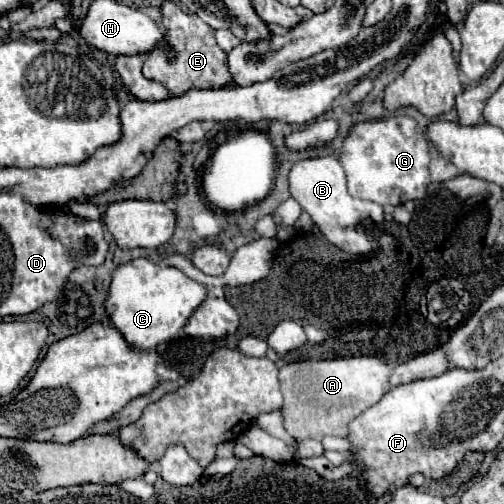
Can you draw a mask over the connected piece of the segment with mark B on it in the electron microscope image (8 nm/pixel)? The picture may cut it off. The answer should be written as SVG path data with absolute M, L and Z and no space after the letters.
M315 156L299 160L289 174L291 196L301 204L305 212L311 214L313 222L321 234L349 254L367 254L377 248L377 236L369 236L369 228L383 224L383 206L353 198L345 186L345 172L335 156Z

